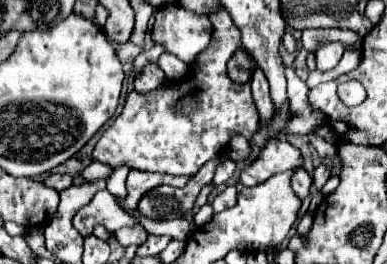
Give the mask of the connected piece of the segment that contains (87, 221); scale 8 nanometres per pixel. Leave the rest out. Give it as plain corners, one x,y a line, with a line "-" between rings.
103,189
97,191
95,197
89,201
89,205
85,205
73,219
73,227
83,237
89,235
95,225
103,225
109,231
117,231
121,227
137,227
141,223
133,215
121,211
113,195
107,189

